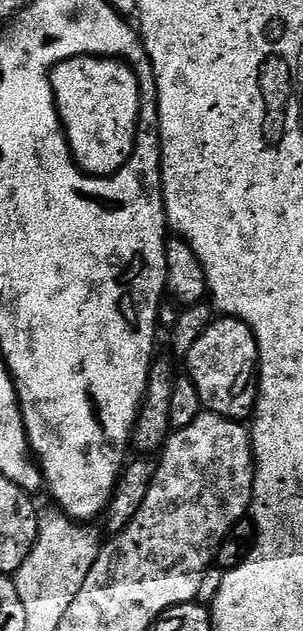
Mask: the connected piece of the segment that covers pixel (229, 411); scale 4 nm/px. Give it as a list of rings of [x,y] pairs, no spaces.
[[[222,315],[191,346],[187,375],[199,390],[201,407],[228,420],[245,422],[253,415],[259,391],[259,350],[255,334],[241,320]]]

